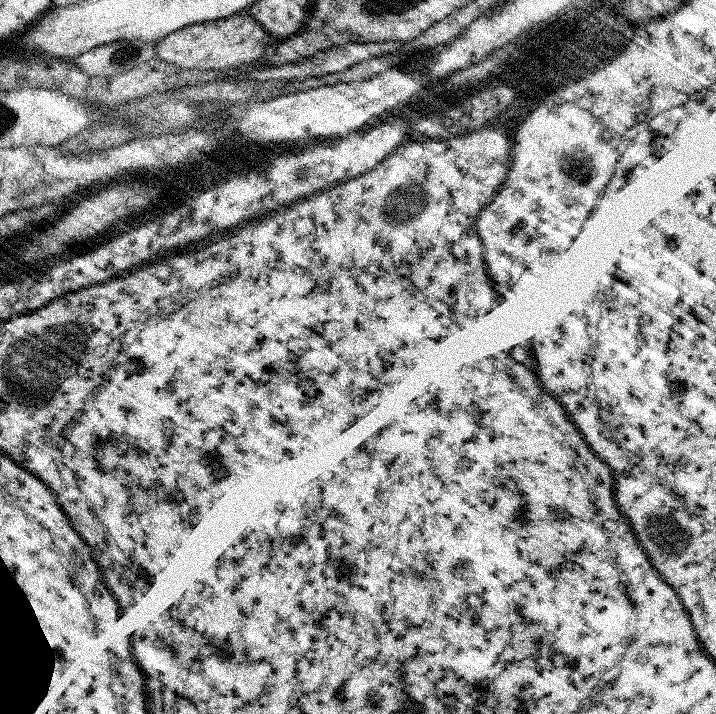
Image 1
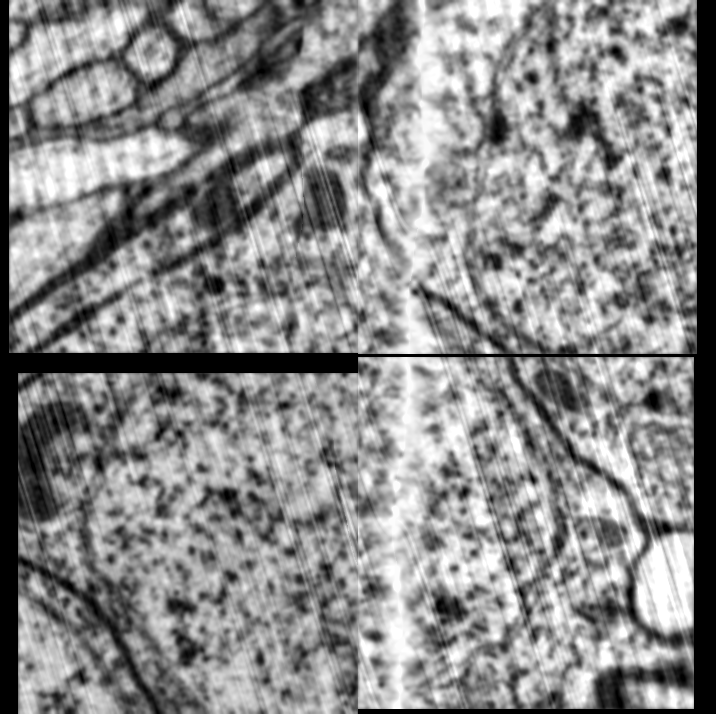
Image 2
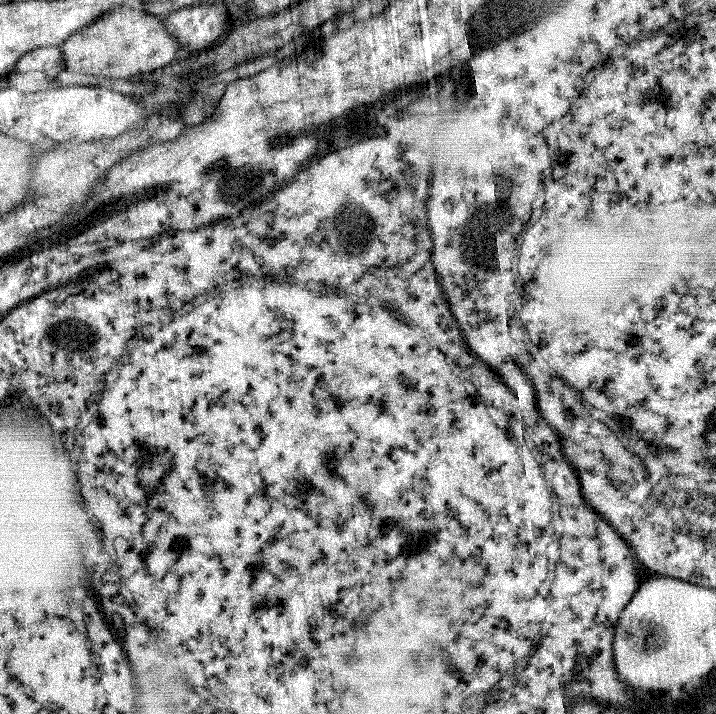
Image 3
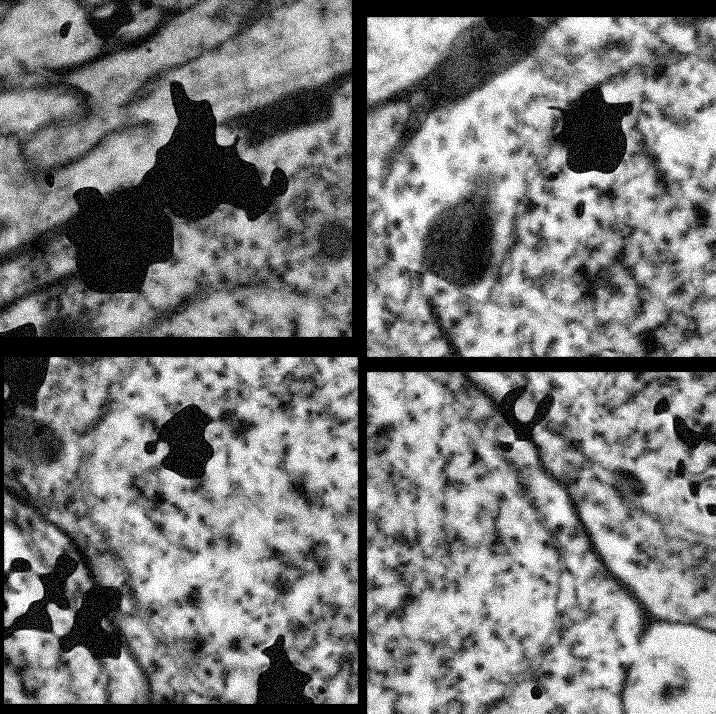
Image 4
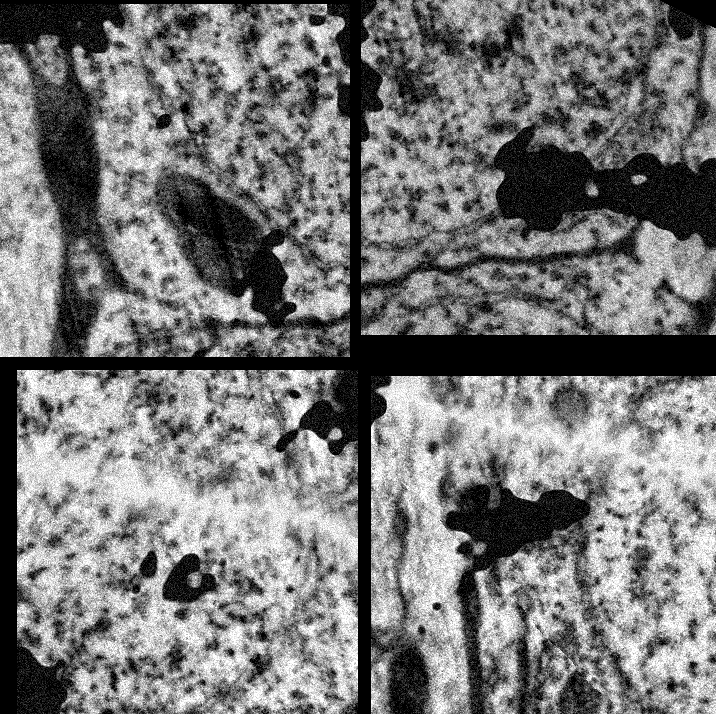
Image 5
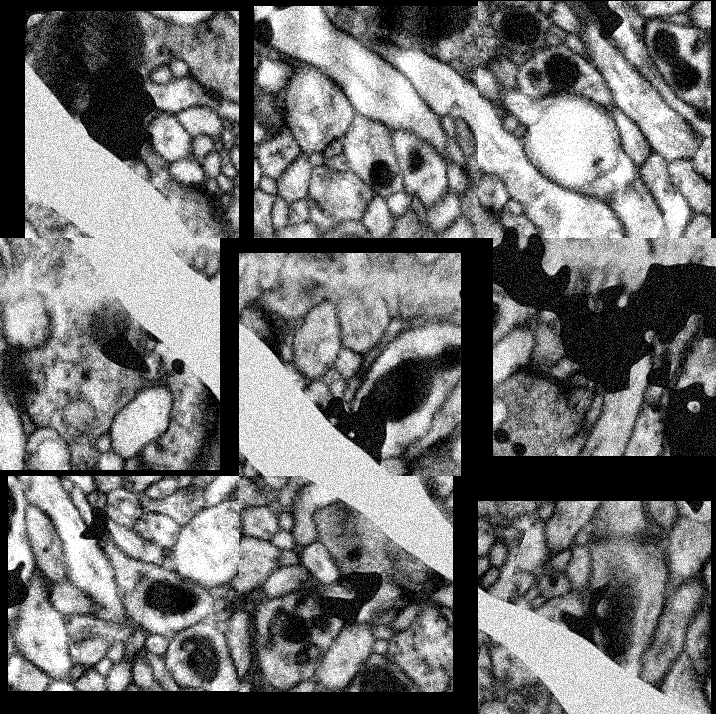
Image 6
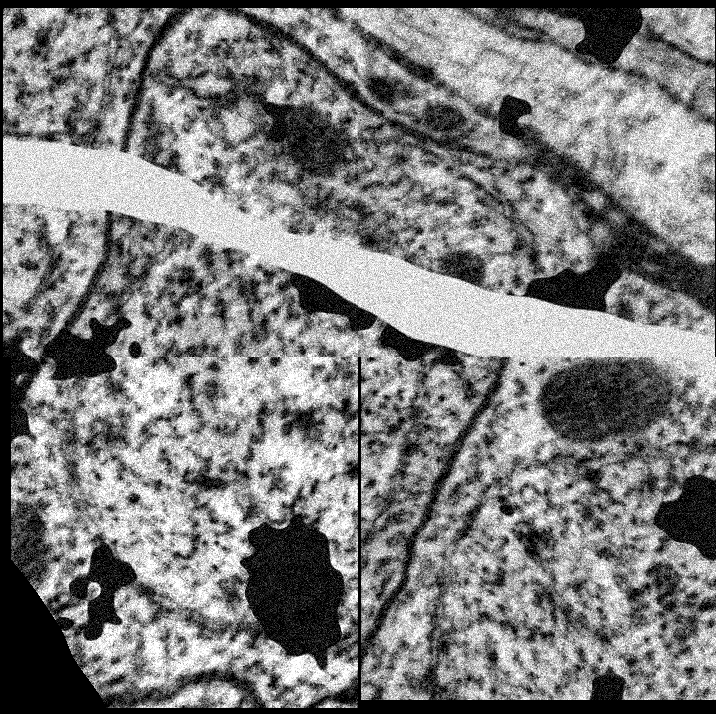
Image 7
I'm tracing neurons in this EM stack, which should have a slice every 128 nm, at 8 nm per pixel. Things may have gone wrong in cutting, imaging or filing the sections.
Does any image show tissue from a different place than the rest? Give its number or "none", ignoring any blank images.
6

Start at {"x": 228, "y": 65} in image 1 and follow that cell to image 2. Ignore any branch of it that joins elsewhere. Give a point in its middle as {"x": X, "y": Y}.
{"x": 100, "y": 89}

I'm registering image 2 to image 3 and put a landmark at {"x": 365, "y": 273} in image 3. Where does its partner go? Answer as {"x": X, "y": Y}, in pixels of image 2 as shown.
{"x": 342, "y": 254}

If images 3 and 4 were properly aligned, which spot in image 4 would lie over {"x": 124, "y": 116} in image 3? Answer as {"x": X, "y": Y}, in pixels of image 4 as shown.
{"x": 98, "y": 114}

